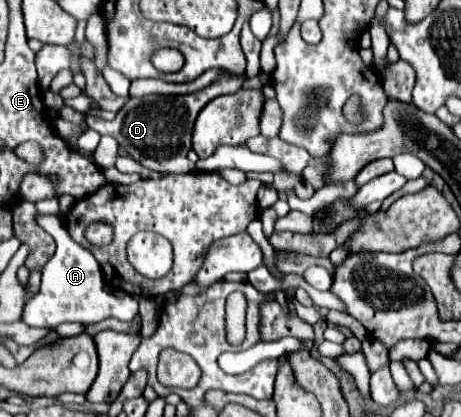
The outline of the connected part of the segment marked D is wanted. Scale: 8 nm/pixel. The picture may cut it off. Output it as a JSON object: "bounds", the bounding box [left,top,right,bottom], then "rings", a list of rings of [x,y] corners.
{"bounds":[86,71,246,173],"rings":[[[224,71],[216,81],[212,81],[202,91],[190,95],[170,95],[170,97],[162,97],[162,95],[146,95],[140,99],[130,97],[124,109],[116,113],[114,121],[104,121],[98,117],[86,117],[86,121],[88,127],[98,131],[100,135],[114,137],[120,149],[132,159],[136,159],[140,165],[160,173],[190,173],[194,171],[194,163],[190,163],[186,155],[192,149],[192,129],[198,113],[214,97],[238,91],[244,85],[244,81],[246,81],[244,73],[238,75]]]}

